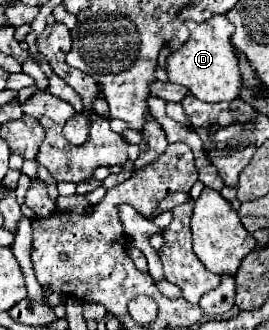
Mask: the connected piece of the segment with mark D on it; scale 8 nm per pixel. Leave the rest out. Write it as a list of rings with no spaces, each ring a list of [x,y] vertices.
[[[211,16],[205,22],[189,22],[189,40],[167,56],[167,76],[173,84],[183,84],[203,102],[231,102],[239,96],[241,74],[231,48],[233,24],[223,16]]]

